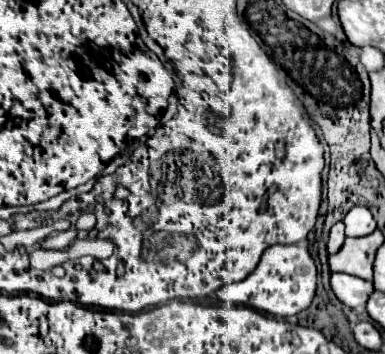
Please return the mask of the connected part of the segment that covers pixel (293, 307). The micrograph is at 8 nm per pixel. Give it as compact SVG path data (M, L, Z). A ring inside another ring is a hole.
M304 244L270 246L262 254L260 264L248 278L228 284L220 288L216 294L230 306L250 306L276 318L294 316L306 310L316 294L316 264Z

